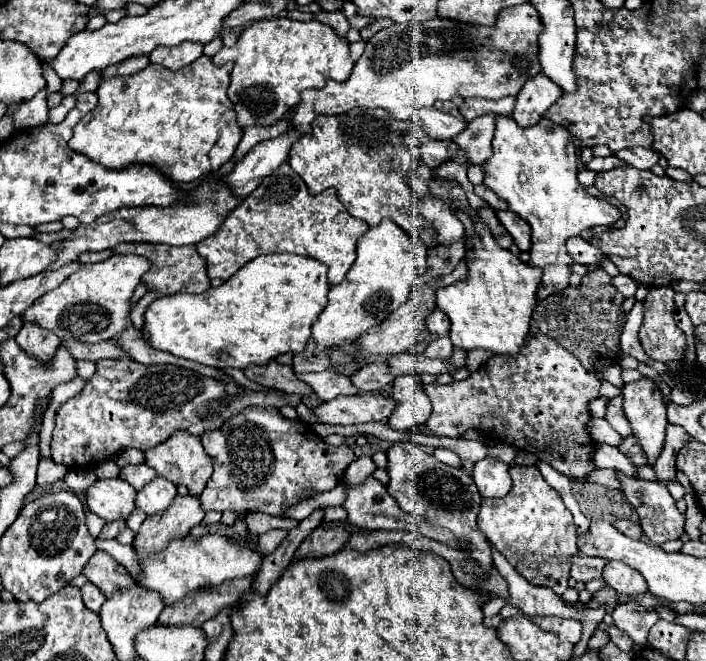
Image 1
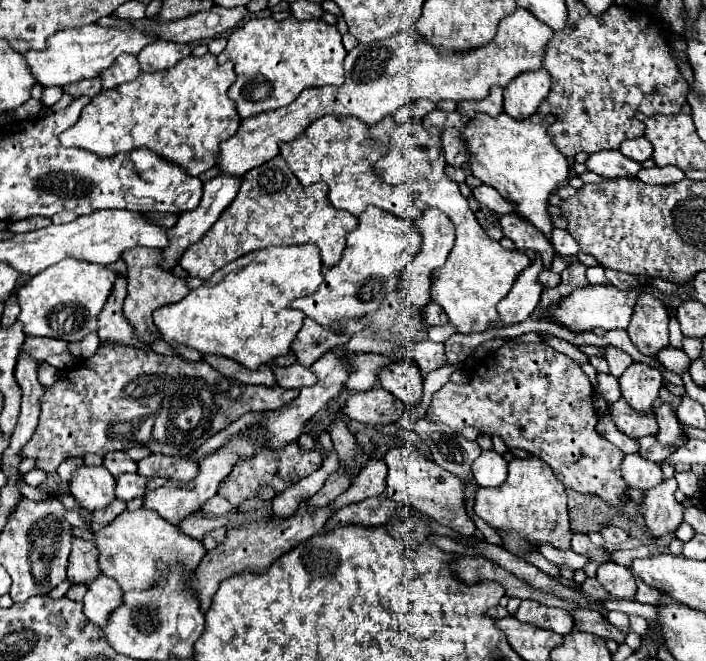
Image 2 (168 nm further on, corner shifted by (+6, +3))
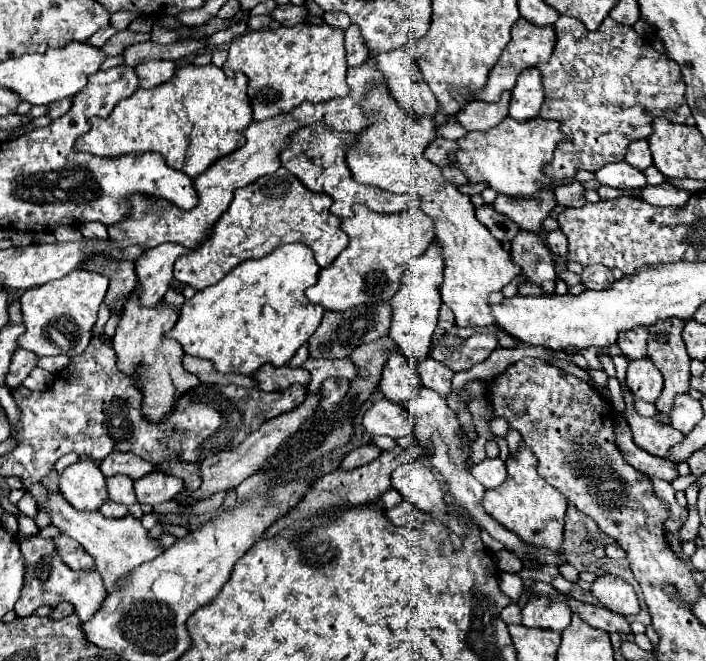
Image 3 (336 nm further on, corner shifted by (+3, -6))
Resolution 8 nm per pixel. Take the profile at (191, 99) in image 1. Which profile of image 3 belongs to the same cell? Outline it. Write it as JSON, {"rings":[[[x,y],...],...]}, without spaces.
{"rings":[[[184,65],[176,71],[176,75],[158,87],[152,89],[136,89],[134,95],[128,99],[122,99],[114,111],[102,119],[102,117],[90,117],[90,131],[76,139],[74,151],[86,151],[98,157],[120,157],[126,153],[138,153],[138,151],[154,151],[160,153],[166,163],[172,169],[184,171],[192,179],[202,175],[214,161],[220,157],[232,153],[232,149],[238,149],[244,145],[242,131],[252,121],[252,109],[246,97],[246,85],[248,79],[244,73],[236,73],[234,77],[226,77],[224,71],[216,65]]]}

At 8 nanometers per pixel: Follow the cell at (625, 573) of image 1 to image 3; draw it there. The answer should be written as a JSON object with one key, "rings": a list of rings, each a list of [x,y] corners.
{"rings":[[[602,575],[592,583],[592,595],[610,611],[620,615],[636,615],[640,611],[632,585],[616,575]]]}

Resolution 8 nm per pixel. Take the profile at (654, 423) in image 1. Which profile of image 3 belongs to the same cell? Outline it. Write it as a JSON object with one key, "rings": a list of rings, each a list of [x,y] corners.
{"rings":[[[648,357],[628,365],[626,383],[634,397],[644,401],[656,401],[662,393],[662,373],[652,365],[652,361],[648,361]]]}

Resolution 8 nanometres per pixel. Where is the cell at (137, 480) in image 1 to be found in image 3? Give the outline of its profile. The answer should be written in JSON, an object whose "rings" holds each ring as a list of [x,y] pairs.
{"rings":[[[110,453],[108,457],[102,459],[100,471],[104,473],[104,477],[114,477],[114,475],[128,475],[130,479],[142,479],[144,475],[154,471],[154,465],[140,459],[134,453]]]}

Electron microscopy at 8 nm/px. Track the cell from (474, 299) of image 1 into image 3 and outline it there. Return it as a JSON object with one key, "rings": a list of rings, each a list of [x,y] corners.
{"rings":[[[372,87],[364,101],[366,113],[376,113],[376,123],[372,129],[364,129],[358,135],[358,145],[348,149],[346,163],[352,177],[358,183],[380,187],[392,193],[410,193],[410,189],[420,195],[420,211],[434,219],[436,237],[444,249],[444,283],[440,287],[442,301],[452,309],[458,327],[486,329],[494,325],[490,315],[490,293],[502,291],[514,277],[520,275],[520,267],[514,265],[510,253],[506,253],[498,239],[476,219],[470,195],[460,193],[450,181],[442,177],[438,165],[428,161],[422,153],[428,143],[436,137],[436,127],[426,119],[412,119],[404,113],[398,101],[388,93],[386,87]]]}

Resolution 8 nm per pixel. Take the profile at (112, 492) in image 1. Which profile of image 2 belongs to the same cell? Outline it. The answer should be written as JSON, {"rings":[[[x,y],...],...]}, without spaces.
{"rings":[[[79,466],[71,480],[69,492],[81,508],[95,512],[115,500],[115,478],[105,466]]]}

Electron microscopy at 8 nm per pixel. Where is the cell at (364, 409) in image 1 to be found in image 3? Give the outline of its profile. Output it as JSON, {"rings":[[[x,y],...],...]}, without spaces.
{"rings":[[[380,399],[368,409],[364,413],[362,425],[370,435],[388,435],[392,439],[414,433],[414,421],[404,405],[392,403],[388,399]]]}

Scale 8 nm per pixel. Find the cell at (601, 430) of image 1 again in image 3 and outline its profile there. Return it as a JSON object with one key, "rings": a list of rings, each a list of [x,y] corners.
{"rings":[[[618,419],[614,425],[614,435],[616,435],[616,447],[620,449],[622,457],[638,471],[646,473],[646,475],[656,475],[660,479],[672,481],[672,477],[676,479],[676,465],[664,457],[656,457],[646,453],[644,449],[640,449],[638,445],[634,445],[632,441],[632,433],[628,429],[628,425]]]}

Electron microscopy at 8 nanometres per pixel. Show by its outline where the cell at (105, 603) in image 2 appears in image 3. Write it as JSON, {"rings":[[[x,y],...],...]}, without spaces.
{"rings":[[[32,535],[32,537],[20,537],[18,543],[20,543],[20,551],[22,551],[24,565],[26,565],[24,589],[22,589],[20,599],[14,605],[14,611],[18,617],[28,617],[42,605],[58,605],[62,601],[74,603],[80,621],[88,621],[88,617],[92,617],[92,613],[100,609],[108,591],[96,571],[76,573],[68,569],[68,565],[60,561],[60,555],[56,553],[56,545],[52,539],[42,539],[40,535]]]}

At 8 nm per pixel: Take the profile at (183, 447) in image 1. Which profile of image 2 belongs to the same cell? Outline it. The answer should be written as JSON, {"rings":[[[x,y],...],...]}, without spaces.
{"rings":[[[151,454],[139,462],[137,474],[147,478],[167,478],[167,480],[181,480],[189,482],[197,476],[197,462],[187,456],[163,456]]]}

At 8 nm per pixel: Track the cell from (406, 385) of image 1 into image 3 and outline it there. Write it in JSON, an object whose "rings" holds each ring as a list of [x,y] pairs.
{"rings":[[[392,353],[388,363],[382,369],[380,389],[388,401],[404,403],[412,399],[420,389],[420,377],[416,373],[416,365],[408,361],[402,353]]]}

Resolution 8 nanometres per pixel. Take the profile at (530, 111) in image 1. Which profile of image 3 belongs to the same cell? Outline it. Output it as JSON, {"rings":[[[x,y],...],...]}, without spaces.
{"rings":[[[536,67],[524,69],[520,73],[516,87],[512,89],[512,99],[510,99],[510,117],[516,121],[530,121],[538,117],[538,111],[544,101],[544,91],[542,91],[542,79]]]}

